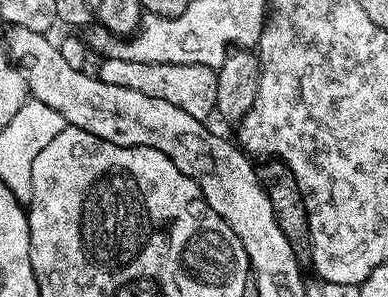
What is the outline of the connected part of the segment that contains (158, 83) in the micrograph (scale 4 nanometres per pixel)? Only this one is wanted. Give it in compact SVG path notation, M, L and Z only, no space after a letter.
M121 58L112 60L100 59L97 75L101 82L110 82L112 86L125 86L129 90L141 90L141 94L149 94L153 98L161 98L165 102L173 102L173 106L181 106L185 114L193 114L193 118L207 122L215 112L217 102L217 71L200 64L150 64L149 62L129 62Z

